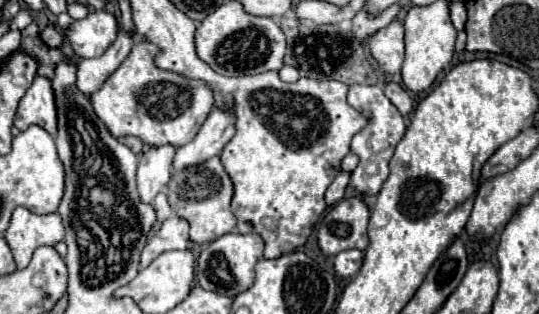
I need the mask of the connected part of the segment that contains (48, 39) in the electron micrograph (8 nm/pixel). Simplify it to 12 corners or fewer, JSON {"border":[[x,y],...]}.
{"border":[[49,23],[41,39],[49,47],[61,47],[61,31]]}

